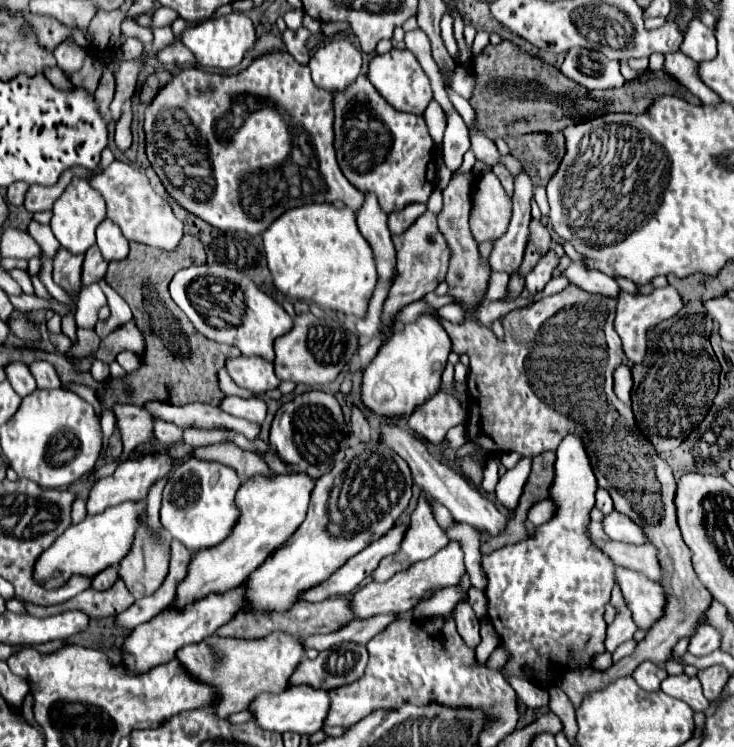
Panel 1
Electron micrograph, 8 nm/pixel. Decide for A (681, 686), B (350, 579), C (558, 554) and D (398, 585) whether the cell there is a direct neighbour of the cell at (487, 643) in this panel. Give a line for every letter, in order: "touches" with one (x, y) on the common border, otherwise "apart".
A: apart
B: apart
C: touches (495, 630)
D: apart

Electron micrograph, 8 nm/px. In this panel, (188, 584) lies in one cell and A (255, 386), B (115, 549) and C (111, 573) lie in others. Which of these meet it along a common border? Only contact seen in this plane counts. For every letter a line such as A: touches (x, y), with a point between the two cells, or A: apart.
A: apart
B: apart
C: apart

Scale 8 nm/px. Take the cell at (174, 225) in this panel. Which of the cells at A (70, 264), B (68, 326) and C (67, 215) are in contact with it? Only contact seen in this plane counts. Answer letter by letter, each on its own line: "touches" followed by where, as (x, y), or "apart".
A: apart
B: apart
C: touches (99, 194)

